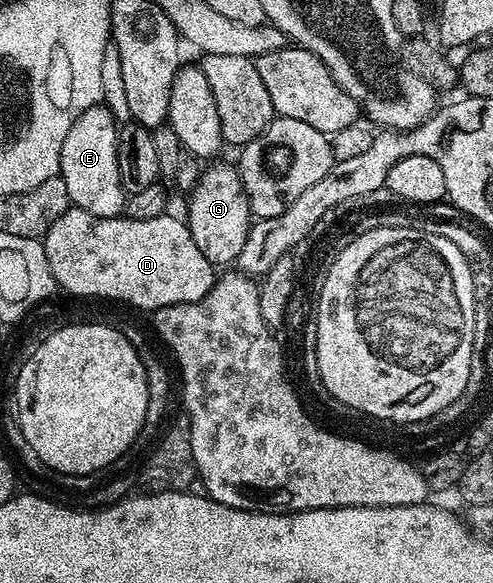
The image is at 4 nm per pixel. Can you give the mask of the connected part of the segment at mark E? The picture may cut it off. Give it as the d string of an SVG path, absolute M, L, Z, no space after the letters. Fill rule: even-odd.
M97 104L79 115L60 149L60 177L67 186L70 204L92 216L116 219L124 214L127 192L119 177L118 130L118 120L108 107Z

